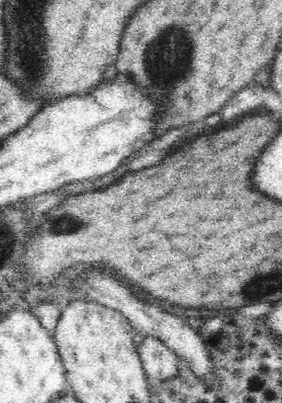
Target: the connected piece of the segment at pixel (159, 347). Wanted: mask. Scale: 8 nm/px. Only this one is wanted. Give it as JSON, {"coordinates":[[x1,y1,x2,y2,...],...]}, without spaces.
{"coordinates":[[144,336,137,350,149,383,178,377,182,362,162,340]]}

